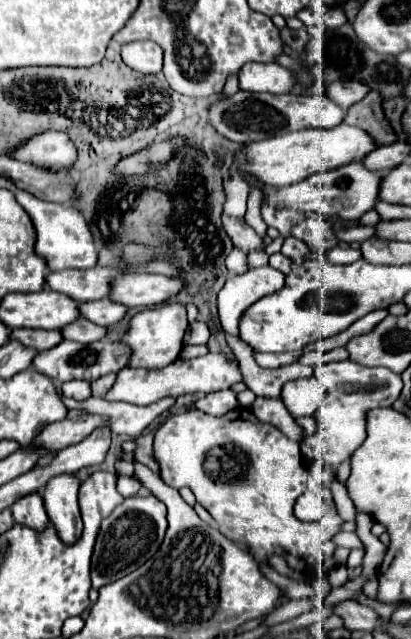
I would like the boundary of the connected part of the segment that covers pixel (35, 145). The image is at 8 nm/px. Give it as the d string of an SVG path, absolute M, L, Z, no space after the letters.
M45 132L41 136L33 136L21 152L17 152L17 160L31 162L37 166L61 166L73 164L75 160L75 144L63 132Z

